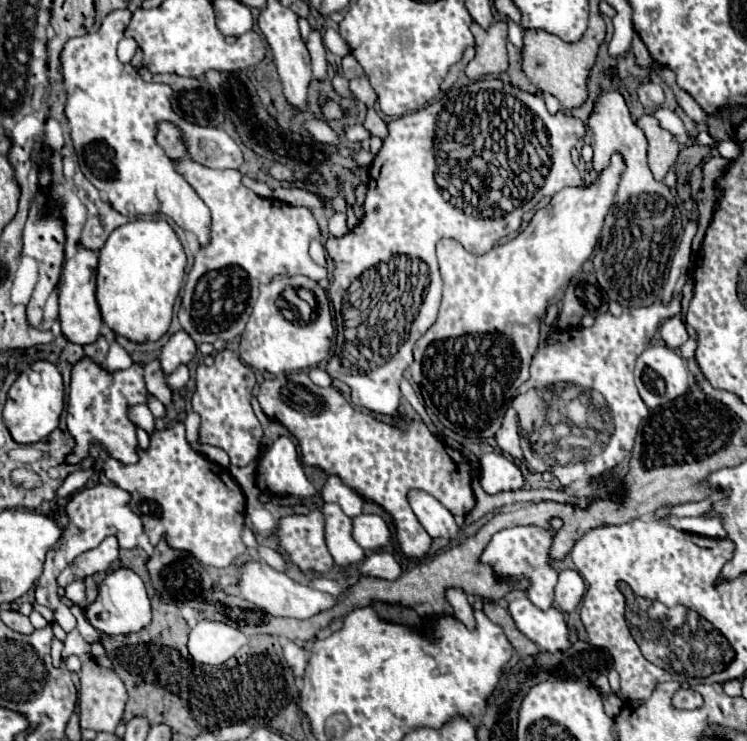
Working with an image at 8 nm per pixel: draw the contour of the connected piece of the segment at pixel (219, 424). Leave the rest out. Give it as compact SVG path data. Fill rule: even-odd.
M223 349L215 355L211 367L197 367L197 389L193 395L193 411L201 417L199 443L221 447L229 457L231 465L247 467L259 453L263 429L251 409L251 389L255 387L255 373L247 367L237 353Z

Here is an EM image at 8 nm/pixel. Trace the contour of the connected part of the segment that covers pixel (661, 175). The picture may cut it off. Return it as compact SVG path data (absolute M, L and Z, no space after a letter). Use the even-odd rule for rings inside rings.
M641 117L637 125L645 131L649 141L649 169L657 181L663 181L679 155L677 139L665 131L655 117Z

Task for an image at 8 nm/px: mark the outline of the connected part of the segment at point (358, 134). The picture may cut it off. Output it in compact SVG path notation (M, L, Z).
M347 125L345 127L345 137L347 141L355 143L355 141L363 141L363 139L369 139L369 131L363 127L363 125Z

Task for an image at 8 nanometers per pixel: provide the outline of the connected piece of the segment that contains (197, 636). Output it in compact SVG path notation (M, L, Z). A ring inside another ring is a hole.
M199 621L189 633L189 653L197 663L205 665L221 665L229 657L233 657L243 645L247 637L225 623L215 621Z

